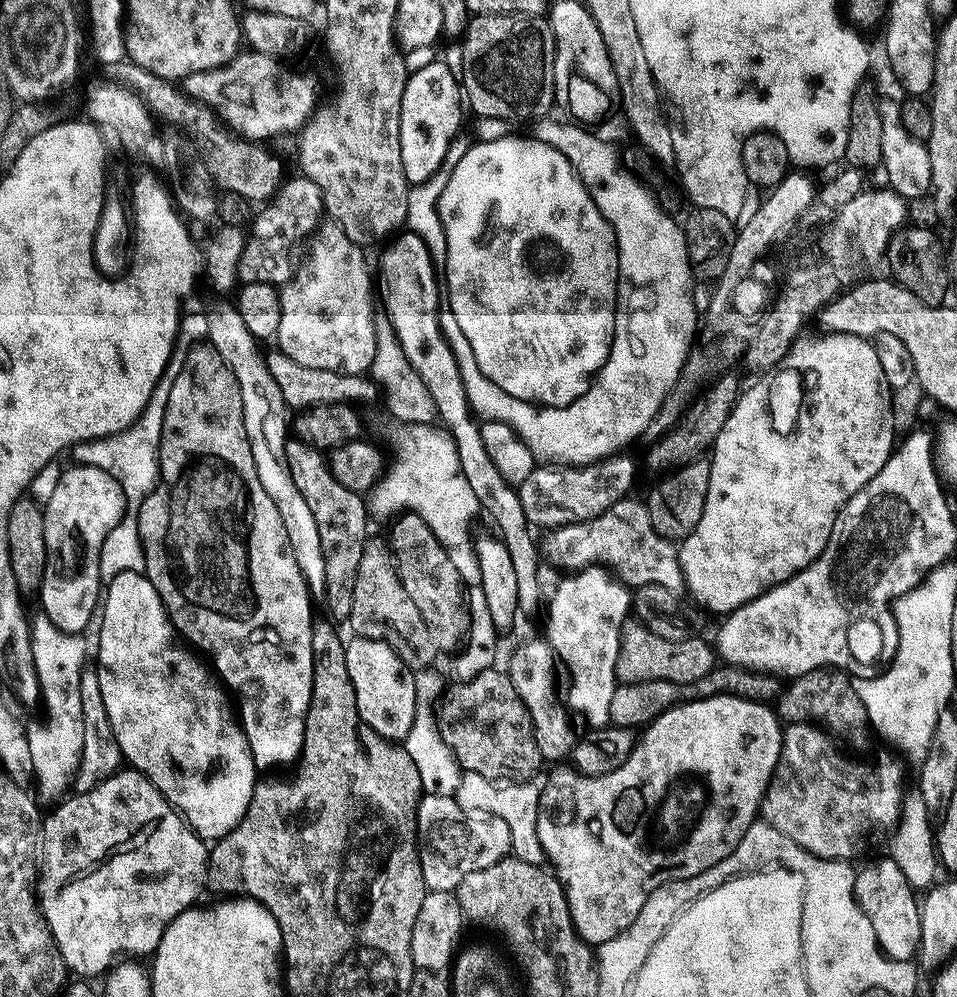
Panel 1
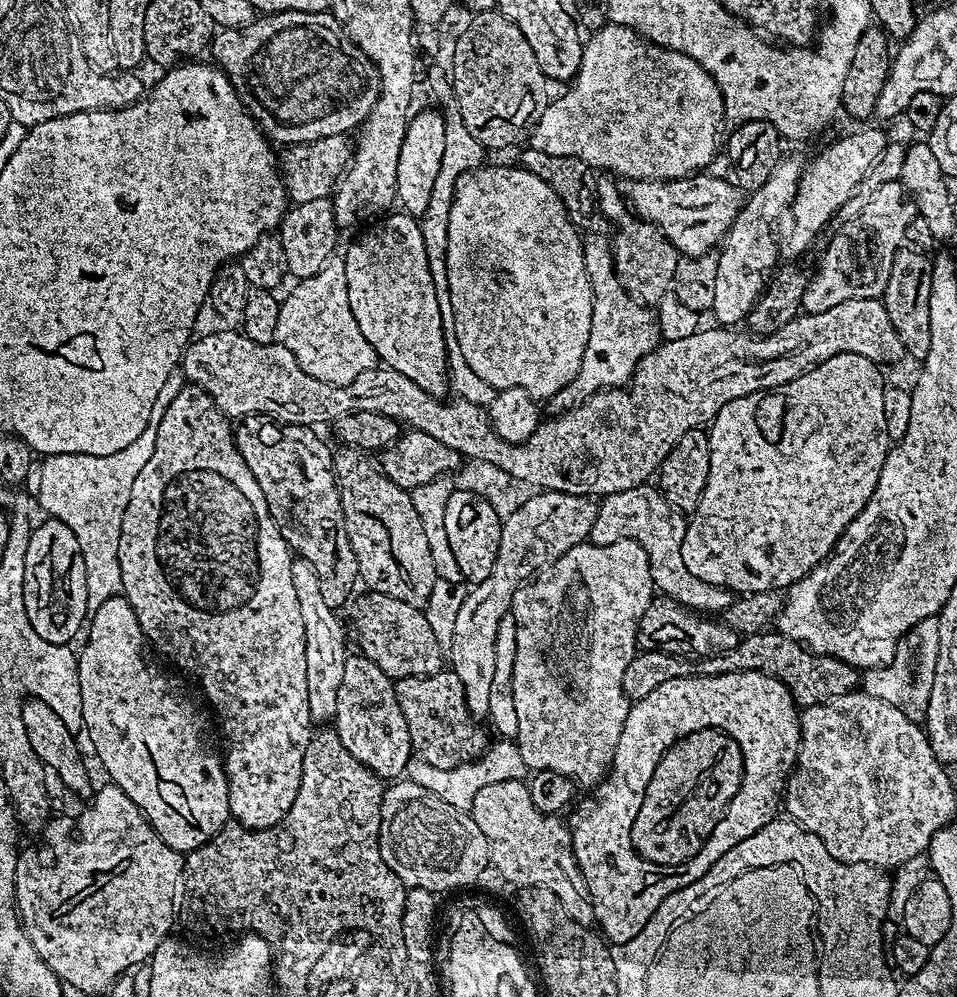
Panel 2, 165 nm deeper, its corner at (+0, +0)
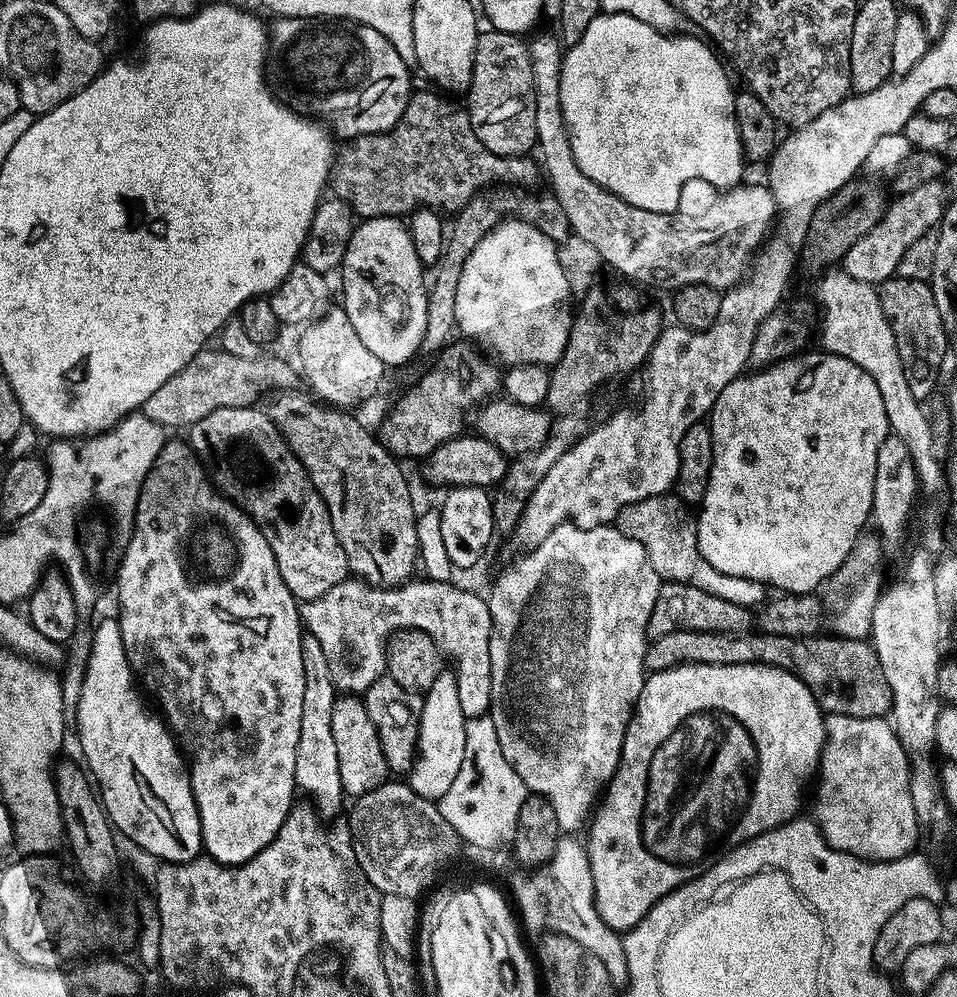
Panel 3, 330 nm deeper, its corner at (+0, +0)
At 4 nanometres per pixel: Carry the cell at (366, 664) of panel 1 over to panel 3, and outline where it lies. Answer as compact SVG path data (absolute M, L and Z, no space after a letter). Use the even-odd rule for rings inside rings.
M344 694L337 699L330 714L330 730L334 730L334 746L338 746L340 786L347 795L349 792L352 798L365 796L389 779L390 769L379 734L359 695Z

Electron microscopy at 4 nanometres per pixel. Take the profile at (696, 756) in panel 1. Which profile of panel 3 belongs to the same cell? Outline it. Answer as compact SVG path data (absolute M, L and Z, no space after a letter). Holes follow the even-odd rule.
M680 664L676 668L670 670L662 670L659 674L652 674L645 679L642 686L642 694L638 698L636 708L632 711L632 720L628 724L628 729L624 735L624 745L622 746L622 754L620 755L620 765L616 773L612 775L612 781L608 784L606 791L603 793L602 799L599 801L598 807L595 809L594 815L590 820L590 827L587 829L588 840L586 839L586 847L588 849L588 857L590 858L590 874L594 878L594 898L596 899L596 909L598 914L603 916L606 926L610 926L618 933L625 933L629 928L633 928L644 915L651 910L661 900L662 897L668 896L676 888L682 884L687 884L694 877L702 875L712 864L717 864L720 857L727 856L732 849L737 848L740 844L744 844L748 840L754 839L755 836L761 836L764 832L774 830L780 824L785 824L787 820L793 819L797 815L796 803L804 796L804 787L817 775L820 767L820 755L824 749L824 722L826 716L822 711L819 702L814 698L814 694L805 689L804 685L799 683L794 676L789 676L786 670L781 668L771 668L765 664L755 666L706 666L705 664L693 666L691 664Z

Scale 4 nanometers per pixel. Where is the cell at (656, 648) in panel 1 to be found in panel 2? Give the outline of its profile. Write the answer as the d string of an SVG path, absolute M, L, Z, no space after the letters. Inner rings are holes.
M654 598L646 606L636 631L636 647L646 652L671 652L673 656L699 658L717 656L722 650L734 650L742 637L730 630L727 622L720 624L716 618L705 618L679 604L676 600Z

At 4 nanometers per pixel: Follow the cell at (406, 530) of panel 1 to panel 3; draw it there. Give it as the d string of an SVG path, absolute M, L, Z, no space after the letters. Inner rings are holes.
M280 394L275 397L276 400L266 412L271 421L276 425L277 431L283 436L285 444L288 445L290 451L295 454L297 460L304 465L304 471L308 473L309 480L312 481L313 488L319 492L321 498L324 499L324 504L328 507L328 517L332 520L332 529L336 531L336 538L342 550L344 557L348 560L348 571L353 577L359 578L366 584L374 584L377 588L394 588L397 584L406 584L413 579L415 570L418 568L418 557L420 555L420 547L418 546L418 534L416 533L416 521L418 519L417 509L412 509L412 496L408 493L408 484L404 481L404 472L400 469L401 461L390 455L384 449L384 445L380 443L379 439L373 433L367 432L358 424L355 415L349 414L344 410L337 410L335 407L321 406L316 404L303 404L300 400L295 400L292 394Z

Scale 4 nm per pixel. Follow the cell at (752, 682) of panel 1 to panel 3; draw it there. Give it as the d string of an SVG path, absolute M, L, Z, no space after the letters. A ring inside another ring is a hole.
M674 630L670 634L653 636L644 649L644 666L649 673L659 674L662 670L676 668L680 664L699 666L755 666L765 664L771 668L786 670L789 676L796 677L807 691L814 694L821 709L828 714L846 714L854 718L887 717L892 711L892 695L886 683L886 674L882 674L882 662L867 639L845 640L835 634L817 634L790 638L782 634L766 634L759 630L743 632L740 636L725 632L707 632L706 630Z

